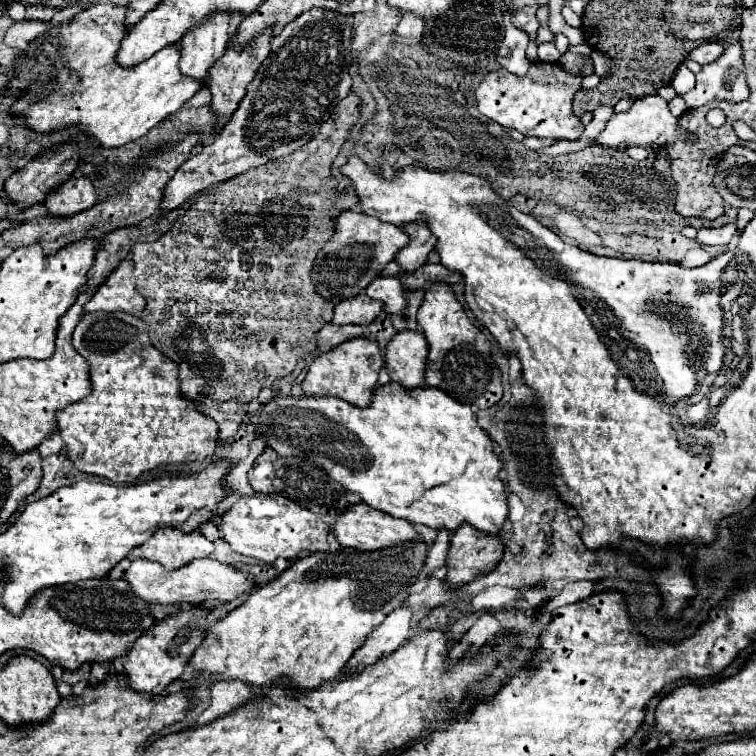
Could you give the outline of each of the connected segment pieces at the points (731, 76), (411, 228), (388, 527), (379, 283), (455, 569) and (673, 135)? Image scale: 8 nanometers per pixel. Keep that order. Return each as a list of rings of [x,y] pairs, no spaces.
[[[740,42],[730,44],[724,54],[696,74],[696,88],[684,94],[688,108],[704,106],[712,100],[740,102],[748,98],[748,84],[744,78]]]
[[[406,224],[402,228],[410,236],[410,244],[404,246],[394,260],[402,266],[402,272],[414,272],[426,262],[438,240],[434,234],[430,234],[428,224]]]
[[[362,502],[354,504],[348,510],[344,510],[342,514],[338,514],[332,534],[336,536],[336,540],[342,548],[352,546],[358,550],[378,550],[378,548],[388,548],[388,546],[396,546],[396,544],[404,544],[404,542],[412,542],[412,540],[420,538],[420,534],[412,528],[412,524],[408,520],[394,518],[394,516],[374,510]]]
[[[378,276],[368,284],[366,294],[370,298],[378,298],[380,302],[384,302],[384,312],[388,314],[398,314],[406,308],[404,286],[394,276]]]
[[[462,524],[452,534],[450,554],[446,560],[448,576],[444,578],[448,586],[458,588],[480,572],[490,572],[496,568],[504,554],[504,542],[500,536],[480,532],[470,524]]]
[[[658,94],[638,98],[632,110],[624,114],[614,114],[610,118],[610,122],[606,124],[604,132],[598,136],[596,142],[614,148],[622,148],[622,146],[630,148],[630,146],[650,146],[650,144],[666,146],[666,144],[674,144],[674,140],[694,140],[692,132],[678,128],[678,118],[674,118],[671,114],[668,103]]]

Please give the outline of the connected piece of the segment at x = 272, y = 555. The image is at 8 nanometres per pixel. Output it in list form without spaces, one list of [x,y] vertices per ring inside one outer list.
[[[280,494],[240,496],[218,518],[216,526],[224,534],[224,540],[232,546],[234,552],[252,556],[266,564],[272,564],[276,558],[294,560],[302,550],[308,550],[308,552],[328,550],[326,536],[330,528],[322,526],[322,520],[314,512],[294,504],[290,498]]]

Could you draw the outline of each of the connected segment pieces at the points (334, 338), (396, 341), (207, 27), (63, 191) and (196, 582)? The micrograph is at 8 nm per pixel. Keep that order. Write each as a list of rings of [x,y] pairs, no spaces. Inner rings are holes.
[[[326,324],[326,326],[322,326],[322,330],[316,332],[318,346],[330,346],[330,348],[334,348],[350,338],[356,338],[356,336],[370,336],[370,332],[366,326],[354,326],[354,324],[348,324],[348,326]]]
[[[416,330],[398,332],[386,348],[386,368],[390,378],[406,388],[424,386],[426,370],[426,336]]]
[[[212,12],[206,20],[194,28],[190,28],[182,38],[182,58],[180,70],[186,76],[204,80],[208,68],[218,56],[226,52],[228,44],[228,26],[230,12]]]
[[[70,176],[58,192],[50,192],[46,196],[46,208],[52,216],[72,216],[96,204],[96,190],[86,176]]]
[[[146,558],[134,560],[132,568],[128,568],[122,576],[122,580],[128,582],[130,590],[134,596],[154,602],[154,604],[200,604],[206,600],[216,600],[216,602],[228,602],[234,600],[236,596],[250,592],[252,588],[252,578],[234,570],[228,564],[204,558],[204,560],[194,560],[178,570],[164,570],[158,562],[150,562]]]

